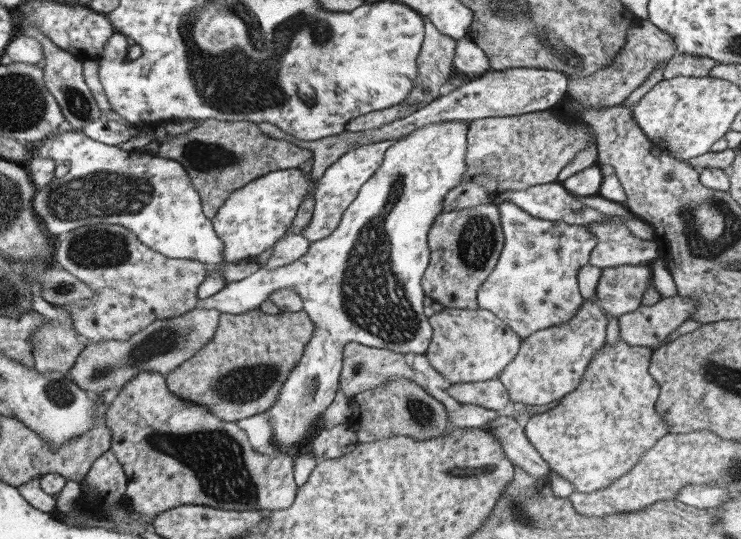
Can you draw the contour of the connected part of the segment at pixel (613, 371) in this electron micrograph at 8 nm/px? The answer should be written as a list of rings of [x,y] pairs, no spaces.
[[[617,336],[613,345],[603,344],[586,366],[585,373],[575,390],[545,413],[534,415],[522,422],[528,442],[548,464],[549,470],[566,478],[574,491],[588,493],[599,490],[627,472],[645,450],[667,434],[666,422],[654,409],[660,386],[648,374],[652,350],[643,346],[629,346]]]

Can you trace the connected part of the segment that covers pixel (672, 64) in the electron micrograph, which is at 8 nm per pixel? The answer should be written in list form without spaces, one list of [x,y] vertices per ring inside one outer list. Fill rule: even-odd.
[[[675,52],[662,68],[662,78],[704,77],[717,64],[712,58]]]

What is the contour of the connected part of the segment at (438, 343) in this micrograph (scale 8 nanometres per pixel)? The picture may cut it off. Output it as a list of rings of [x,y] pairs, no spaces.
[[[444,307],[440,312],[429,312],[426,317],[431,326],[431,339],[424,355],[435,372],[450,384],[493,379],[516,355],[521,342],[517,334],[489,310]]]

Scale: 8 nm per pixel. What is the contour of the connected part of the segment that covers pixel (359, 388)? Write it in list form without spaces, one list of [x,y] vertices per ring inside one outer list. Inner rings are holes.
[[[357,343],[347,344],[342,351],[342,365],[338,377],[338,388],[349,399],[354,394],[359,394],[365,390],[373,390],[385,381],[391,379],[407,379],[412,381],[413,372],[409,364],[406,363],[408,355],[391,352],[383,348],[369,348]]]

